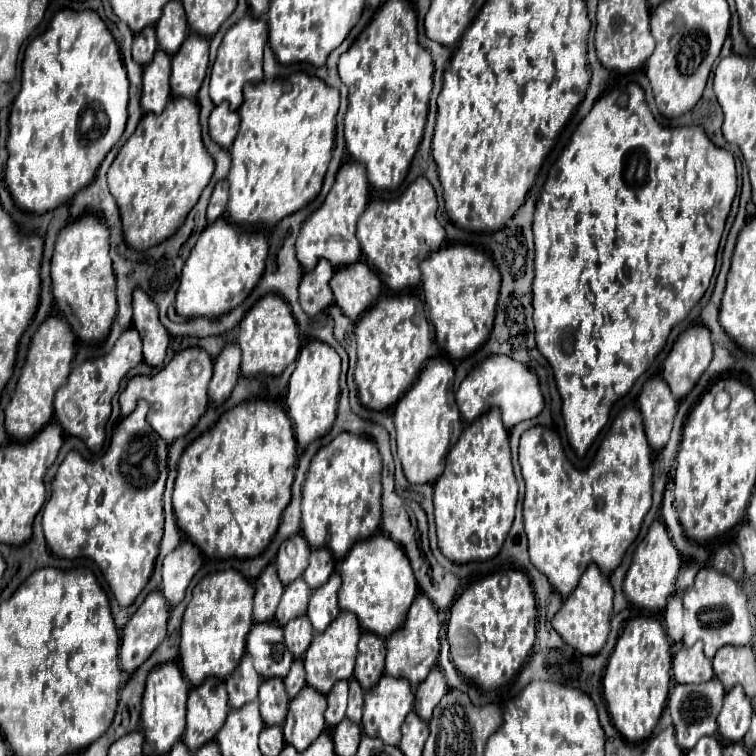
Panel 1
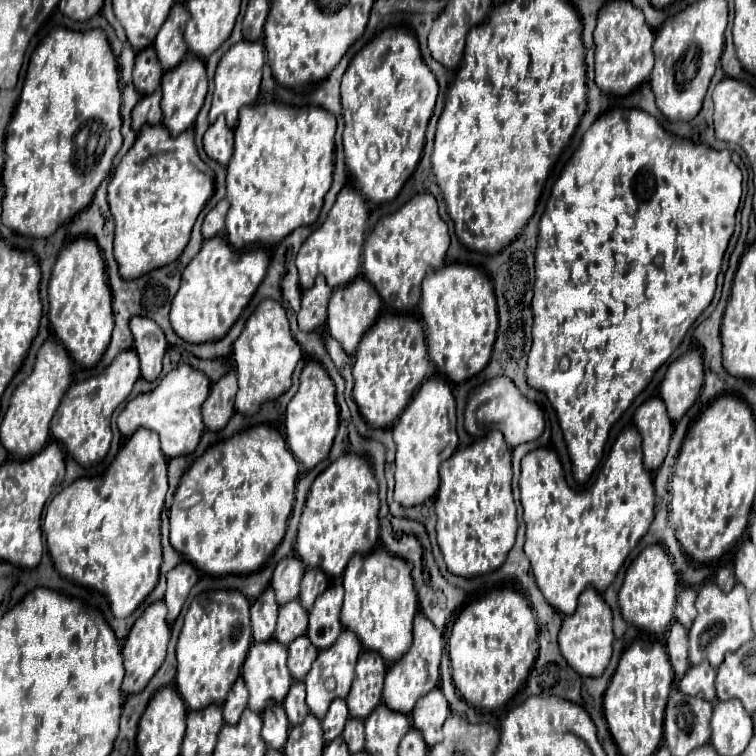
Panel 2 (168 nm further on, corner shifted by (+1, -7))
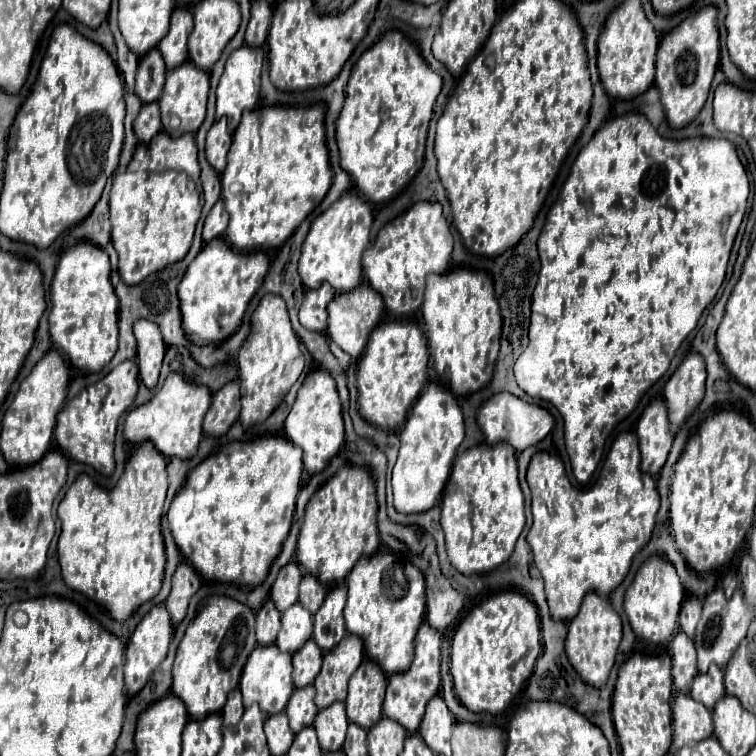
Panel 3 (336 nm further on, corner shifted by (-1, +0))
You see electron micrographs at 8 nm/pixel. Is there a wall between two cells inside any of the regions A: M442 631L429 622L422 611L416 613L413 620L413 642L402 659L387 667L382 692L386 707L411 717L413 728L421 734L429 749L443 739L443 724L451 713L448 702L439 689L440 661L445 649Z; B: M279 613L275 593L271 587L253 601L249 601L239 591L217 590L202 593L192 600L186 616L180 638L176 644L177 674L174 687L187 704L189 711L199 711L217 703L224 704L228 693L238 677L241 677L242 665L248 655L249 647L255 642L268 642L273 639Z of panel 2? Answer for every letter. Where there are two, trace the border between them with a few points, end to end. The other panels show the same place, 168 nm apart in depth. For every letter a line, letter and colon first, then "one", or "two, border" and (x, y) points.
A: two, border (438, 687), (428, 691), (416, 703), (410, 715)
B: two, border (251, 601), (249, 613), (253, 640)

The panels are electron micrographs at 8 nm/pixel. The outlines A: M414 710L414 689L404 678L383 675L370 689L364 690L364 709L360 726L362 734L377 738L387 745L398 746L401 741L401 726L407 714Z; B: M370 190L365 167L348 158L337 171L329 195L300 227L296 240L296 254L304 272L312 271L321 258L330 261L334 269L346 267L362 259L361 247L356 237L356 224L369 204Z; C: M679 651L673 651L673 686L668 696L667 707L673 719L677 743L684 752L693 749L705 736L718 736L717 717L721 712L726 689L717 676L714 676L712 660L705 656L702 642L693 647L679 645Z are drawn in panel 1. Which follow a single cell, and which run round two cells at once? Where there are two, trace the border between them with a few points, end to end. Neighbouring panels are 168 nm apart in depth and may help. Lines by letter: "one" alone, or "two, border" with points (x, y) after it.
A: one
B: one
C: two, border (714, 676), (700, 682), (673, 683)

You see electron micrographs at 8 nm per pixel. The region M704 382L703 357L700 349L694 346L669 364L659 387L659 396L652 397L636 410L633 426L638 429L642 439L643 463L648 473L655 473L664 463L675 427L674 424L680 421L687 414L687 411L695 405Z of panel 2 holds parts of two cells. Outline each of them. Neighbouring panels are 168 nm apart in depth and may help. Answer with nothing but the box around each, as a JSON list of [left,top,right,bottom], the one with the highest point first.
[[658,346,704,424],[633,397,674,473]]

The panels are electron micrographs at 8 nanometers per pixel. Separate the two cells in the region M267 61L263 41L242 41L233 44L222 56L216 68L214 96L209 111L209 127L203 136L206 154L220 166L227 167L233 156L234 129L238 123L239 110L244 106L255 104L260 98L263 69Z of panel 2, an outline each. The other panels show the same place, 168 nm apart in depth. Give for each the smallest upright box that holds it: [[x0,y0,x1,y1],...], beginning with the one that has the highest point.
[[209,39,267,129],[203,115,234,167]]

